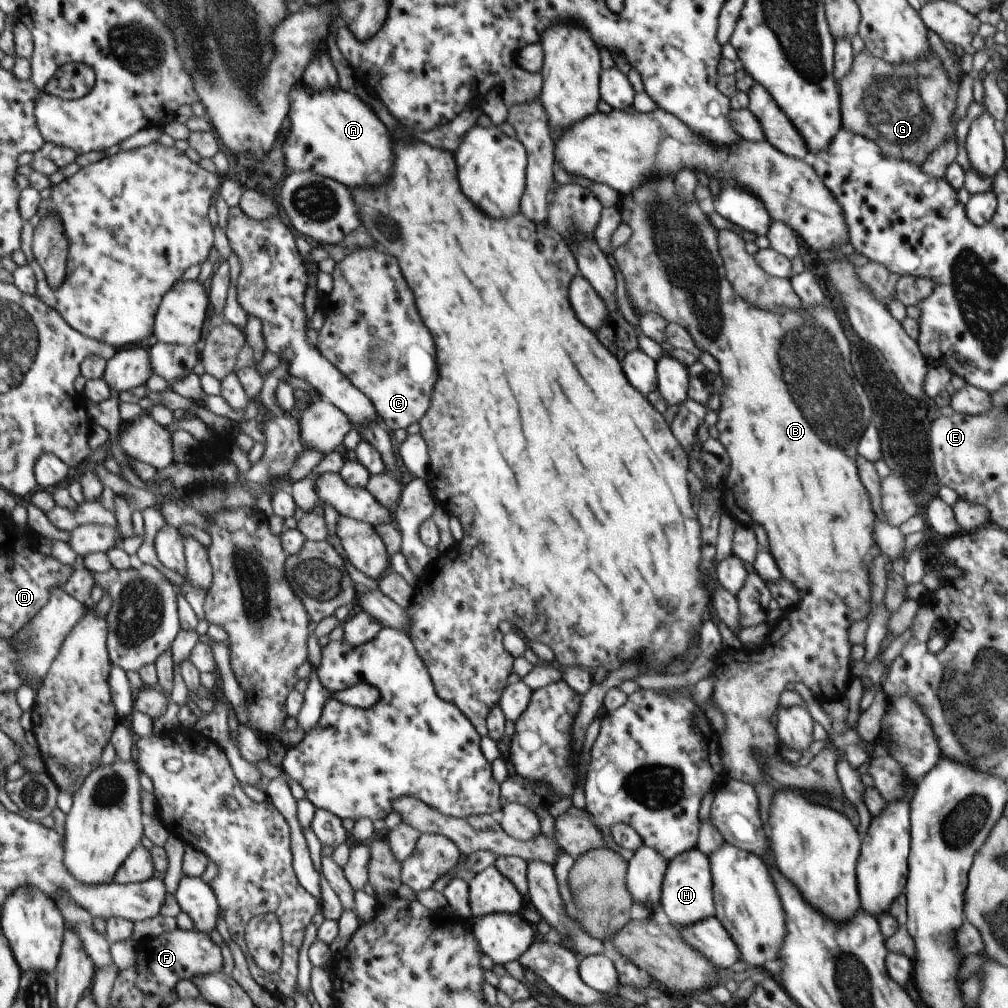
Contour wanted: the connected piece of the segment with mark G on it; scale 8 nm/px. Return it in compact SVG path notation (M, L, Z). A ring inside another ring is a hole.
M866 50L856 54L853 58L851 72L838 84L842 94L844 130L868 137L874 141L884 156L908 160L916 166L923 166L932 150L944 144L948 138L956 140L955 126L960 124L953 120L955 110L958 108L958 83L949 80L941 61L933 54L920 64L901 63L890 65L879 57L874 57Z

